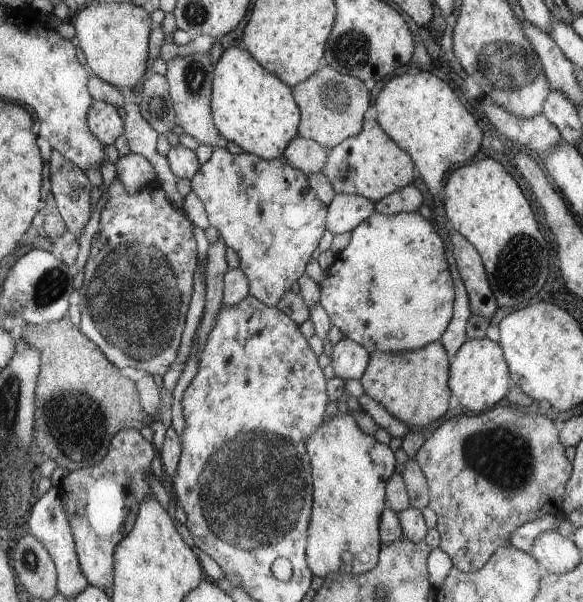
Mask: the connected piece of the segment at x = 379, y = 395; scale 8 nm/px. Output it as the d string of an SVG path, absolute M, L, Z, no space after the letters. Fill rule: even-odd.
M439 340L414 351L373 351L359 381L365 394L380 403L407 427L427 427L442 419L449 409L449 399L452 395L448 385L451 359Z

